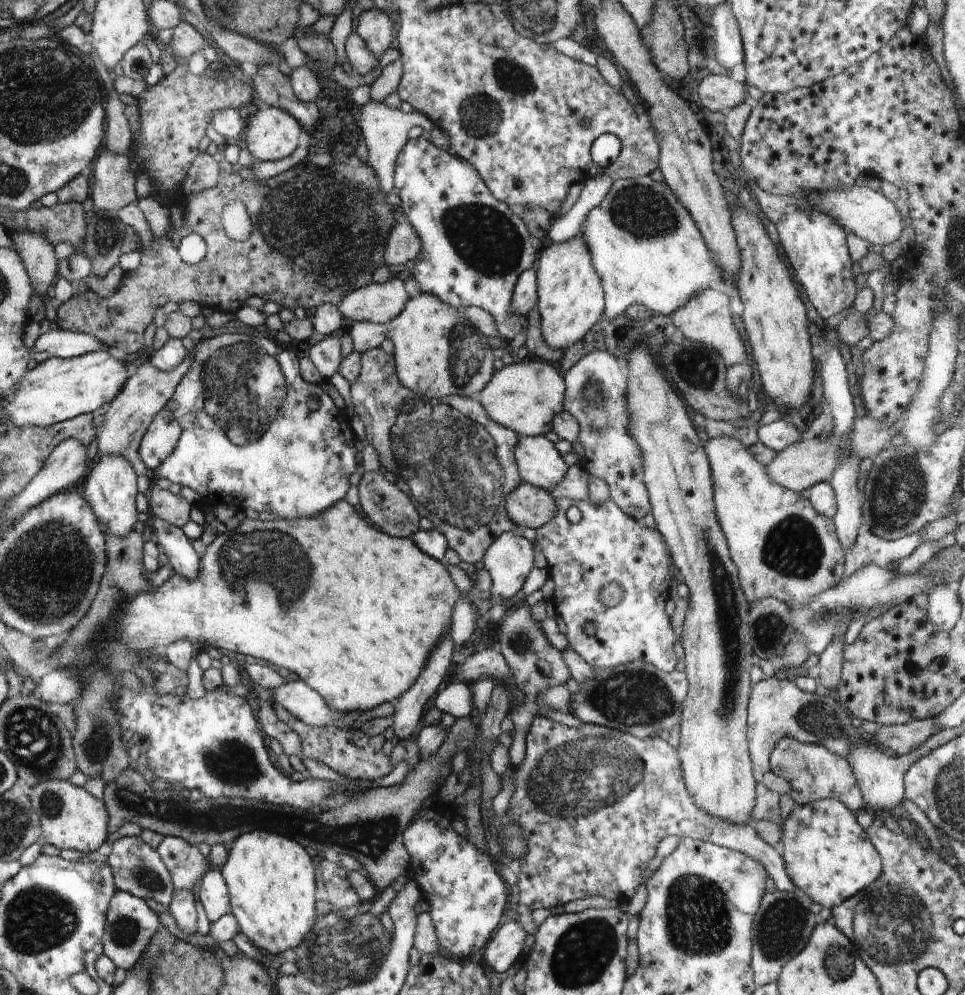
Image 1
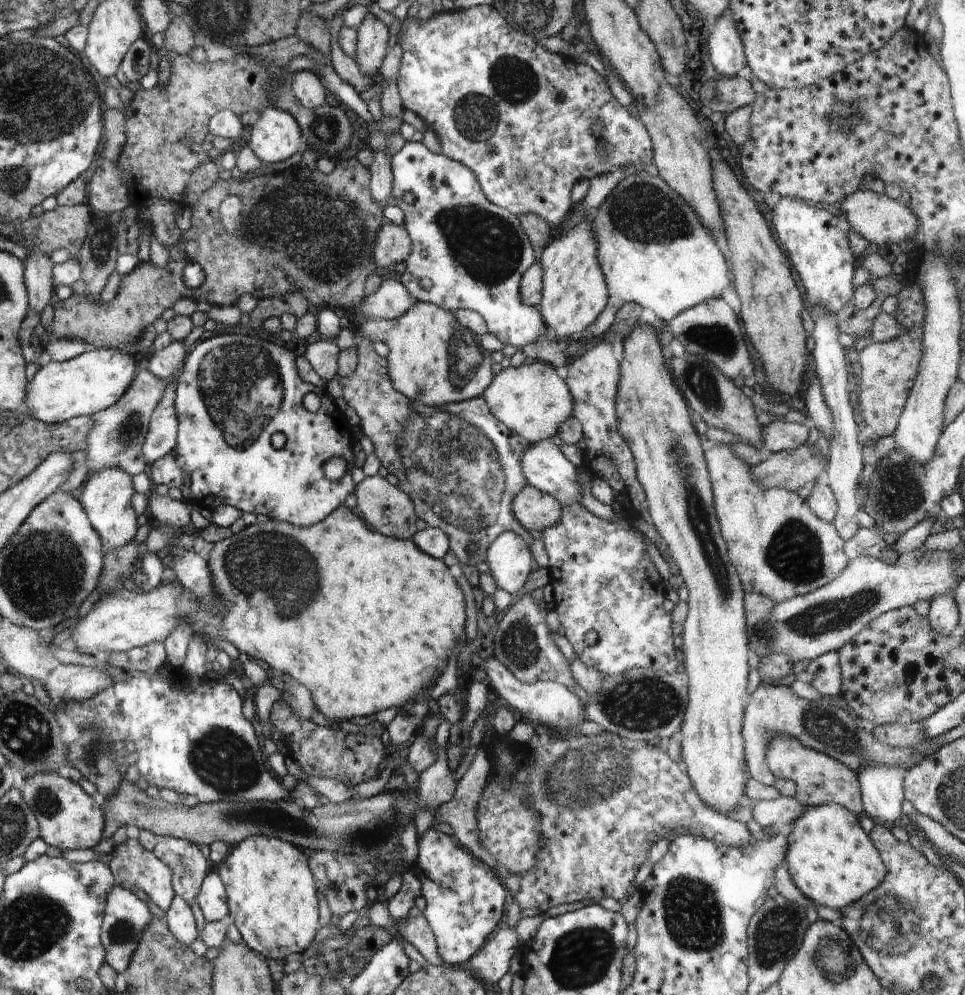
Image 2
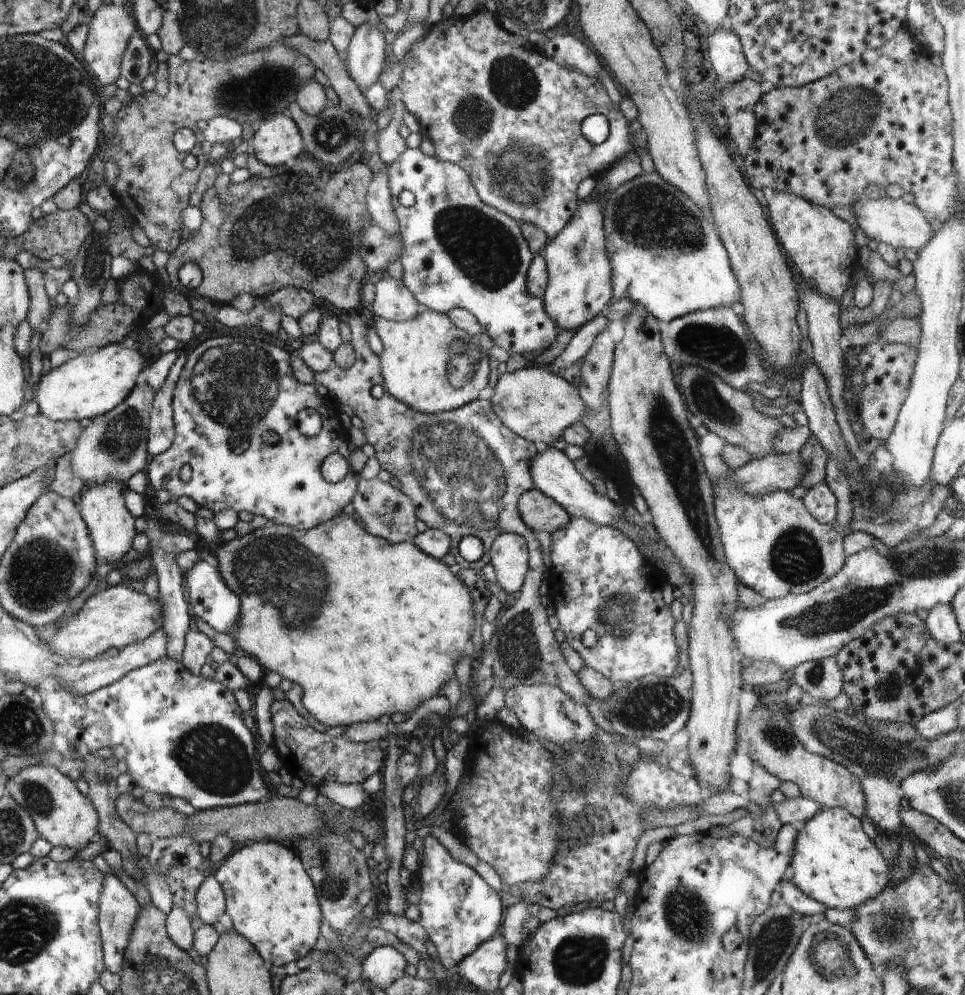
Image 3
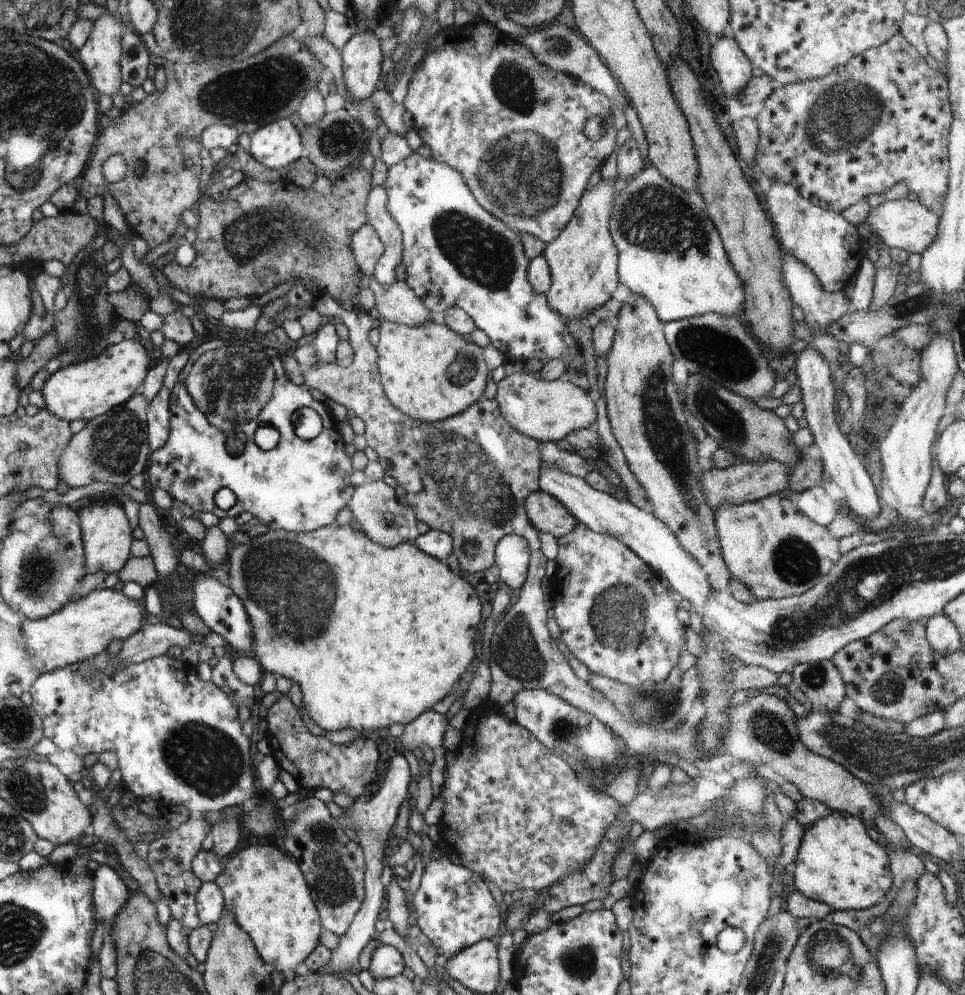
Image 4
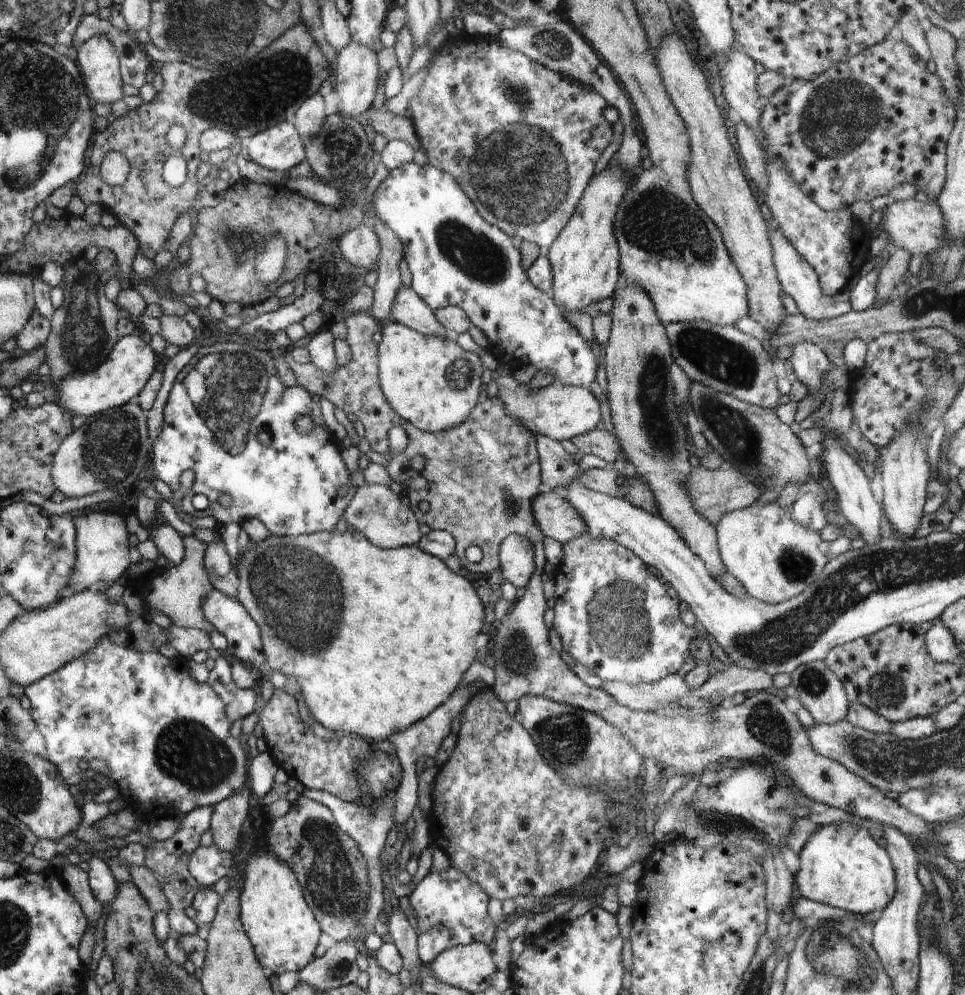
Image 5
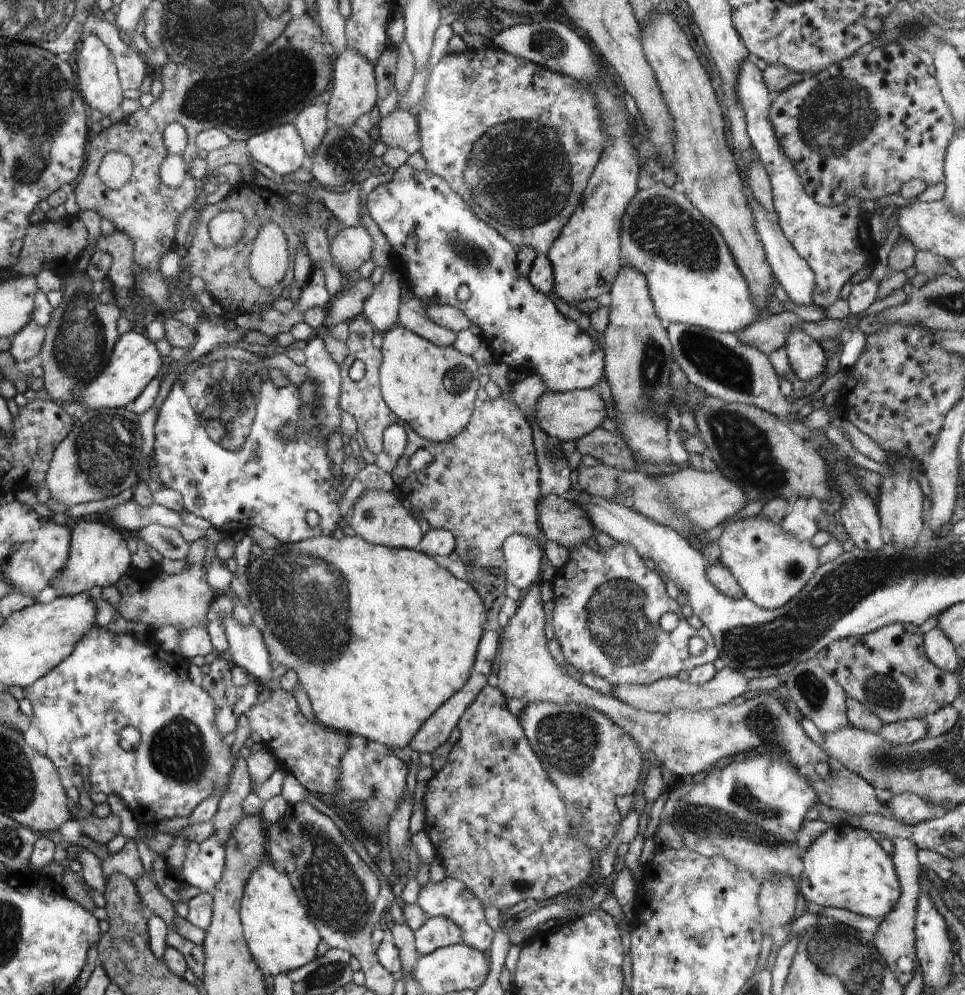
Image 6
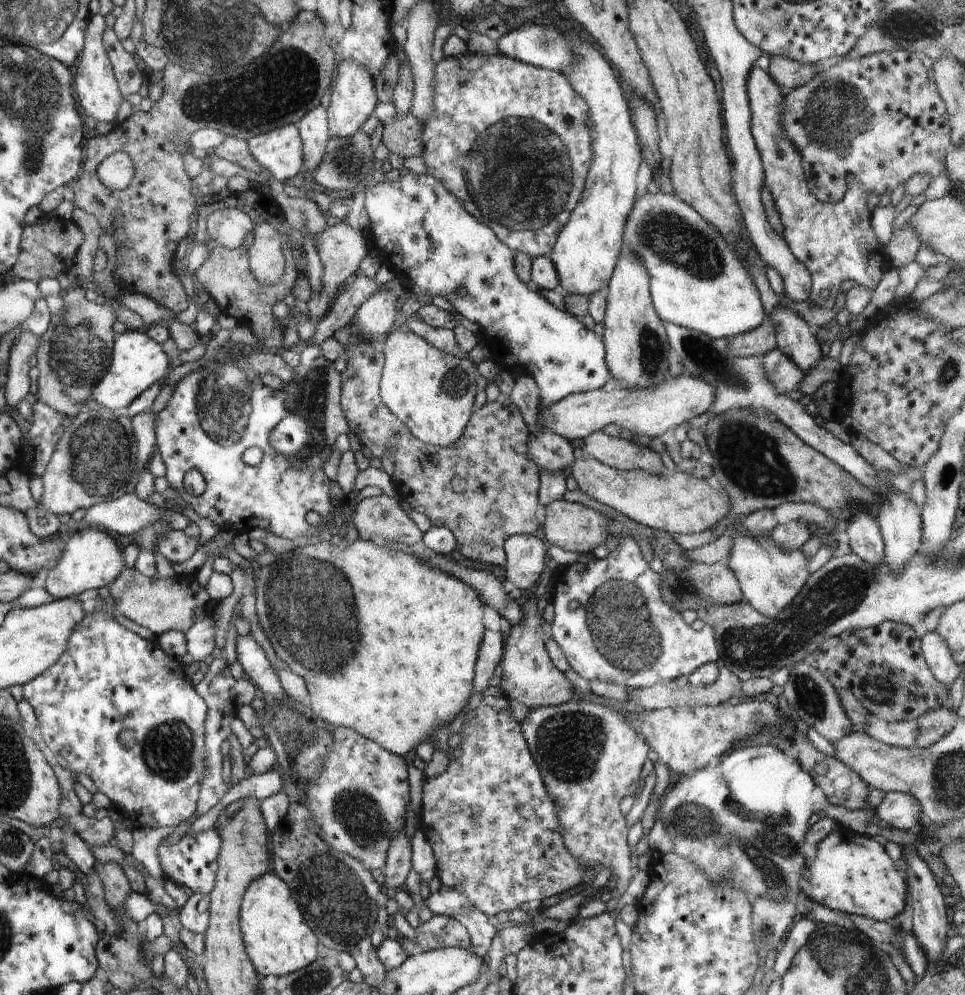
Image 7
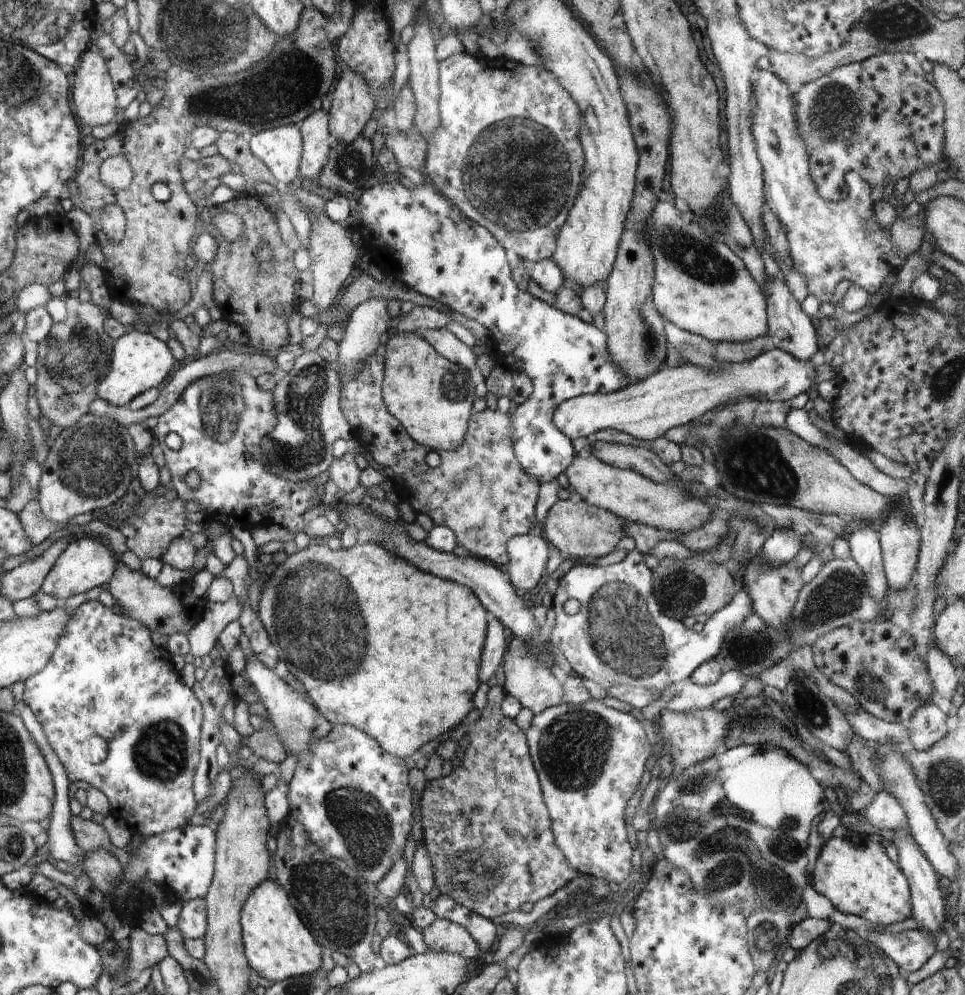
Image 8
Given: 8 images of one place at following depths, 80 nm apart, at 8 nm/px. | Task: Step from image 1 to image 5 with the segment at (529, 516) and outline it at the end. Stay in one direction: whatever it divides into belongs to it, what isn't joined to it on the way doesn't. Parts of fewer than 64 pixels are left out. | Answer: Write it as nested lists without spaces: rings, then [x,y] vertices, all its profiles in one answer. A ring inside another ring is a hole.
[[[544,490],[538,494],[532,502],[532,512],[543,536],[561,545],[568,544],[588,530],[578,510],[568,500],[560,498],[557,492]]]

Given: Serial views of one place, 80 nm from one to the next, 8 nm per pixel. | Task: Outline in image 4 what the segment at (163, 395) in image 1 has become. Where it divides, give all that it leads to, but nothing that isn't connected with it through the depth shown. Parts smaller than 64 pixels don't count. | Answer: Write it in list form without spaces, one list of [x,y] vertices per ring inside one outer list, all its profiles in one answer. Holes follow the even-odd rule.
[[[137,392],[128,404],[115,407],[113,411],[107,411],[105,415],[88,420],[86,426],[80,432],[73,435],[65,453],[58,464],[58,476],[68,488],[79,488],[93,484],[94,482],[111,483],[115,486],[126,484],[132,476],[144,470],[148,460],[148,434],[146,432],[146,408],[148,400]]]

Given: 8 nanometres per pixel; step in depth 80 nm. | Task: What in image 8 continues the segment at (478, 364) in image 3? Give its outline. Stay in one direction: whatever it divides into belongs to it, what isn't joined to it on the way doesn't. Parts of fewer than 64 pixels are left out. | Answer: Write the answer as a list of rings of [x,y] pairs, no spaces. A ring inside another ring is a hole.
[[[394,331],[385,349],[385,369],[381,393],[388,412],[400,421],[410,438],[432,451],[449,451],[460,447],[469,428],[472,405],[478,397],[475,393],[475,384],[470,380],[469,370],[447,359],[418,332]]]

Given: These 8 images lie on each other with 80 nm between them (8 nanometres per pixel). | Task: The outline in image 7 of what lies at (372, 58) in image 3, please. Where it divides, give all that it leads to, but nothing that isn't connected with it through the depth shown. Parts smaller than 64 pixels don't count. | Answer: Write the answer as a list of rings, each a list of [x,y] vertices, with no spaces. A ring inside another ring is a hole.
[[[342,59],[338,65],[338,78],[334,83],[334,92],[331,92],[331,101],[328,108],[330,132],[334,136],[348,138],[358,132],[362,122],[374,112],[376,108],[376,92],[372,84],[372,76],[363,64],[352,59]]]

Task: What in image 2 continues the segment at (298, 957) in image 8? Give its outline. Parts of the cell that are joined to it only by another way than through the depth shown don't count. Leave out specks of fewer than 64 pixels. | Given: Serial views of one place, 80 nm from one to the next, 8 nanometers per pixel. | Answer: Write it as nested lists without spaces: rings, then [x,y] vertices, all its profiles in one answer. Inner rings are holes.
[[[254,836],[234,847],[224,863],[215,867],[226,890],[229,915],[234,918],[244,943],[254,952],[272,960],[286,960],[290,954],[302,954],[317,938],[318,896],[303,851],[288,841]]]

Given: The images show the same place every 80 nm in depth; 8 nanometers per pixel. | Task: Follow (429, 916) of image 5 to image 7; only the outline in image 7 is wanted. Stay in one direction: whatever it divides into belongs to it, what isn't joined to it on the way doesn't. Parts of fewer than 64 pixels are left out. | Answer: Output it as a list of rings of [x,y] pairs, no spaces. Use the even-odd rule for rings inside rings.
[[[442,886],[438,892],[431,892],[424,899],[424,904],[432,914],[446,915],[465,925],[472,938],[471,952],[486,958],[486,954],[489,954],[488,944],[497,935],[496,930],[486,915],[474,907],[464,893],[454,887]]]

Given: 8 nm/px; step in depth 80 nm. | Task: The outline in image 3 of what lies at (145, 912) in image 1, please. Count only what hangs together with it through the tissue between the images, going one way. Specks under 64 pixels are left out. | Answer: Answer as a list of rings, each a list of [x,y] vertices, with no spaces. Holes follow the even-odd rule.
[[[104,873],[101,893],[101,932],[102,948],[105,952],[106,970],[112,974],[120,975],[122,971],[122,960],[124,960],[124,948],[130,942],[130,932],[136,924],[136,918],[140,914],[140,904],[128,888],[122,884],[119,878],[112,873]]]

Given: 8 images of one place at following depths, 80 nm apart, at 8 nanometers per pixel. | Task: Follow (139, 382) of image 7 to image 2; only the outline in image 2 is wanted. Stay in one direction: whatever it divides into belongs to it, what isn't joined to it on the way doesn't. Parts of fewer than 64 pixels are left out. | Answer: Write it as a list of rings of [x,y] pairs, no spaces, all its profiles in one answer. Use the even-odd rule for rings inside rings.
[[[103,347],[100,349],[86,348],[83,353],[71,360],[65,362],[48,362],[46,366],[42,366],[34,374],[34,378],[30,380],[29,400],[26,404],[22,404],[23,409],[20,411],[20,416],[24,411],[28,411],[29,418],[45,421],[46,424],[59,424],[66,420],[74,419],[75,417],[93,417],[98,412],[105,411],[113,407],[122,399],[136,379],[136,366],[134,360],[124,354],[124,350],[118,348]]]

